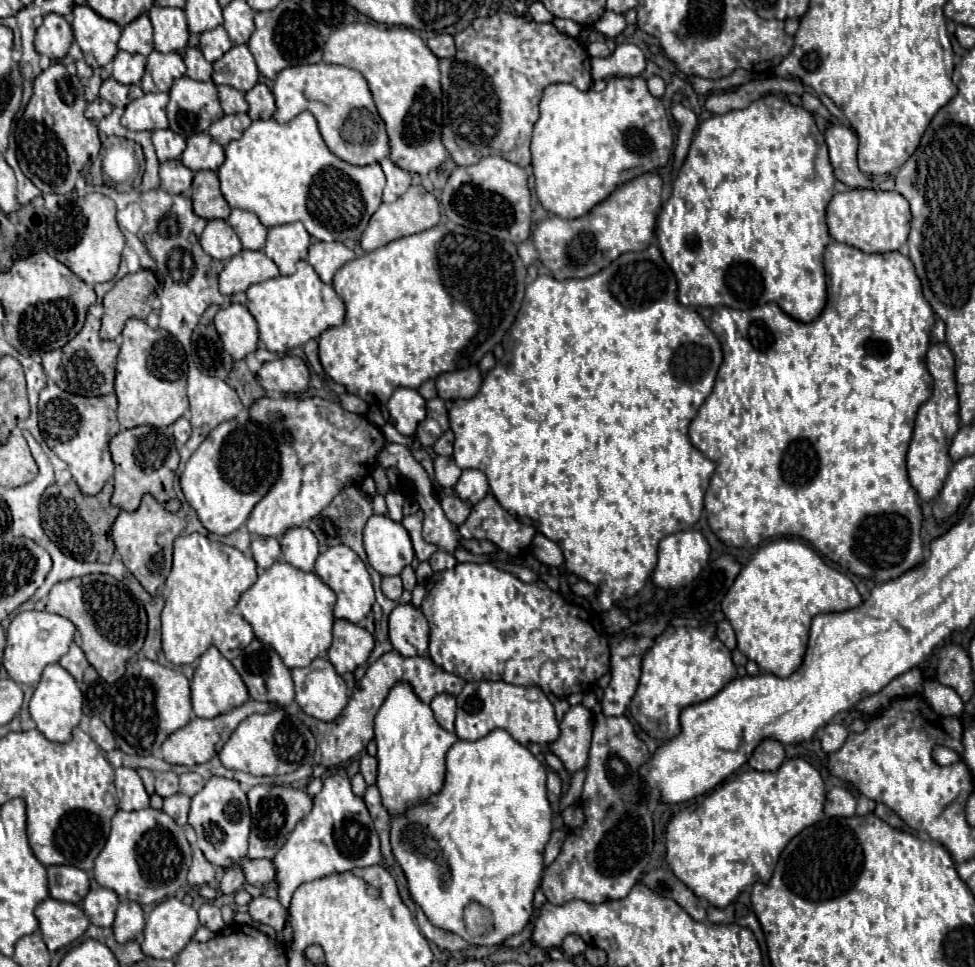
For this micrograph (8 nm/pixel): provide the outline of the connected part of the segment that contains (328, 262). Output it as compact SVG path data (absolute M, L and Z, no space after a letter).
M314 242L308 250L308 262L326 284L332 284L336 270L352 258L354 252L348 250L342 242Z

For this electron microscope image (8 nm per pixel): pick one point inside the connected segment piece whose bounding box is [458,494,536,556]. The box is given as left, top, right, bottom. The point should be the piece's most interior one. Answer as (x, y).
(488, 520)

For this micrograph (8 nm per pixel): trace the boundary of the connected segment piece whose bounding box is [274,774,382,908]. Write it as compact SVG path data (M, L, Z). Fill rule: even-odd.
M332 774L324 780L322 790L312 798L312 812L300 820L294 828L286 844L274 856L276 864L276 880L280 884L278 900L284 908L290 906L290 898L294 890L318 878L324 878L332 872L348 872L354 868L380 864L380 840L374 830L372 816L360 796L352 792L350 780L338 774Z

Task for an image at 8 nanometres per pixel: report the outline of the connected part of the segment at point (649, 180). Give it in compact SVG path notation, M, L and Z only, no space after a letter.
M654 172L632 178L620 184L606 200L596 204L586 216L562 220L548 216L532 230L532 242L538 250L538 260L552 272L556 280L588 278L624 252L638 252L648 248L654 236L656 216L660 212L662 178Z

